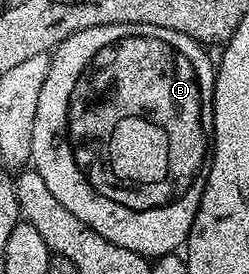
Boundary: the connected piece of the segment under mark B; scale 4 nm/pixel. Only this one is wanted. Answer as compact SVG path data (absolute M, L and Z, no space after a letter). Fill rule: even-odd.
M110 24L75 32L65 38L65 42L61 42L59 47L50 53L50 57L51 65L41 88L33 121L30 163L35 171L41 174L41 178L45 178L45 186L53 190L53 198L57 198L57 202L61 202L65 210L77 214L77 218L81 218L85 226L97 230L101 238L109 238L109 242L125 246L125 250L133 250L148 258L158 258L182 249L187 243L187 235L193 226L201 194L207 185L209 157L213 152L217 68L209 62L206 47L177 30L165 30L161 26Z

